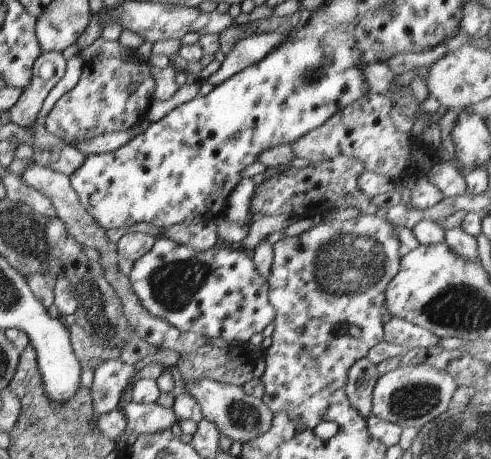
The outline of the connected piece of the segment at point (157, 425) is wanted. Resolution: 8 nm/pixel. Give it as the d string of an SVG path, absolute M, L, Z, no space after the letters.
M130 401L124 407L126 420L124 438L128 434L155 434L170 429L176 418L173 408L164 408L156 402L151 404Z

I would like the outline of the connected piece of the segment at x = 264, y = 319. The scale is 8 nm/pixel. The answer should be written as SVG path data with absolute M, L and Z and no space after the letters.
M158 236L151 248L141 258L132 262L128 278L143 309L151 316L166 319L177 333L189 332L208 339L222 338L227 343L237 340L247 344L253 334L261 332L274 319L275 312L268 301L267 281L257 274L250 252L246 250L213 246L209 250L199 252Z

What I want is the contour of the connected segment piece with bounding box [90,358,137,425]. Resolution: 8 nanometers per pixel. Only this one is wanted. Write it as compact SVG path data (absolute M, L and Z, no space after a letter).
M107 359L101 364L95 366L95 370L92 370L93 381L91 382L90 395L93 400L93 416L91 416L90 422L95 425L95 422L101 414L109 412L109 410L115 409L119 398L124 391L125 387L131 384L131 379L137 373L133 364L128 365L124 360Z

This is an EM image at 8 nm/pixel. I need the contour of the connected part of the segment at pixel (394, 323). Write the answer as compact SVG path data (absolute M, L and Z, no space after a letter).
M395 317L382 324L382 340L396 345L398 349L429 348L439 342L439 338L428 330Z

